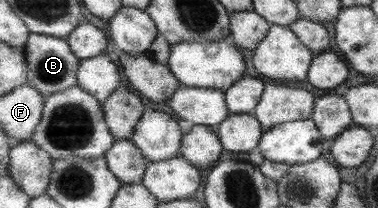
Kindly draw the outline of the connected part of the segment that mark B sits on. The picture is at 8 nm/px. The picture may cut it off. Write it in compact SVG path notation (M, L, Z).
M31 33L24 48L29 63L27 83L38 89L40 93L48 97L79 85L77 71L79 70L81 59L72 51L71 45L66 38Z

